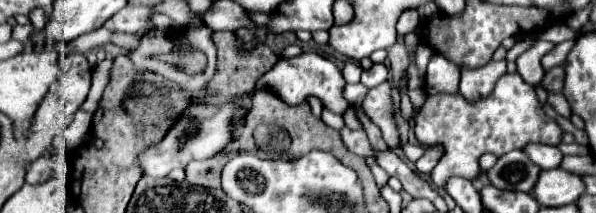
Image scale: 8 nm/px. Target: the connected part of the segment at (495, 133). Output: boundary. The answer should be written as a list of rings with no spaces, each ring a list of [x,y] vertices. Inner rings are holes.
[[[506,73],[496,81],[494,91],[480,101],[466,101],[462,93],[428,95],[416,117],[414,133],[422,145],[444,147],[444,157],[432,169],[432,183],[442,187],[452,175],[474,179],[480,171],[478,157],[482,153],[500,157],[512,149],[522,149],[526,143],[558,145],[562,129],[544,115],[534,87],[518,73]]]

